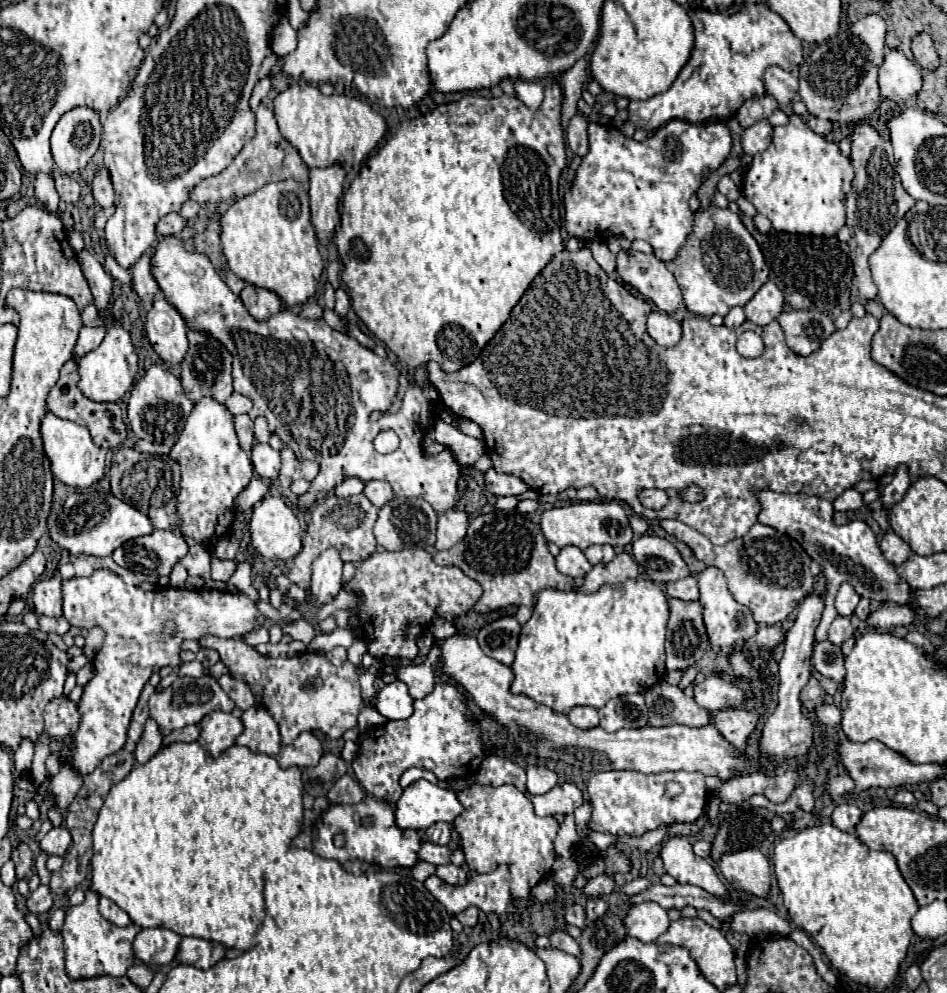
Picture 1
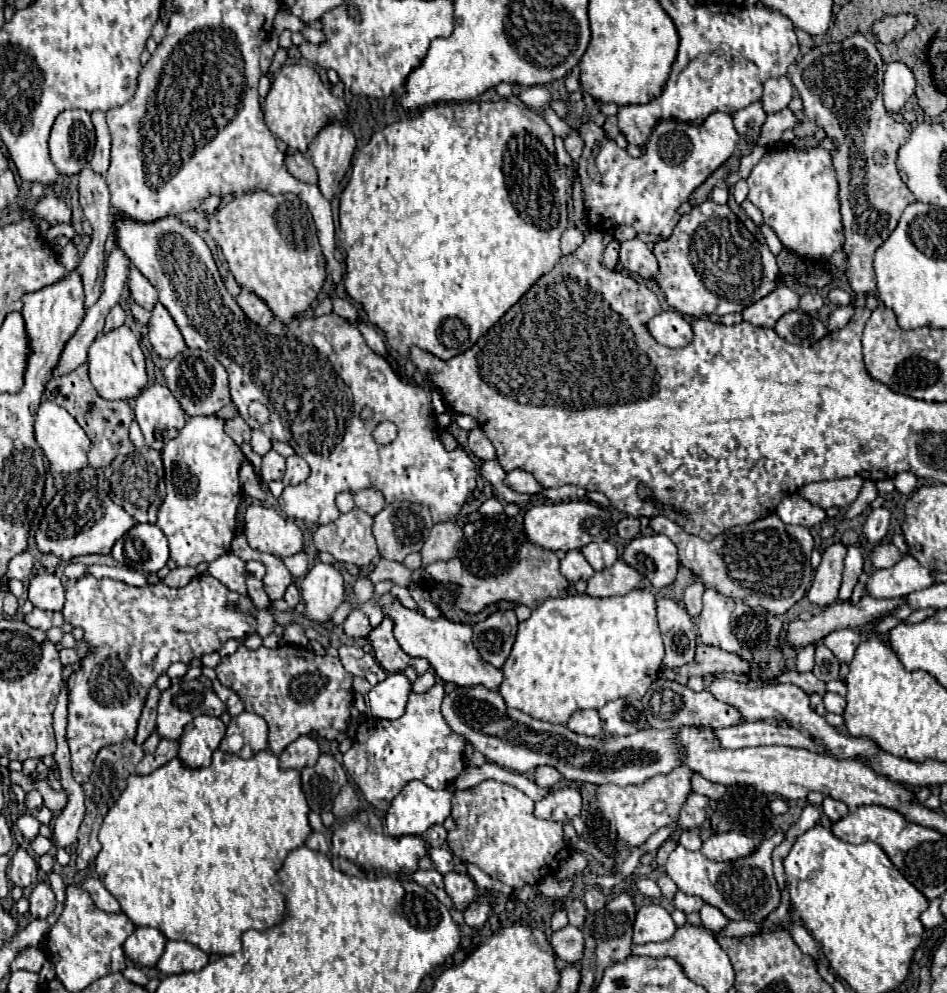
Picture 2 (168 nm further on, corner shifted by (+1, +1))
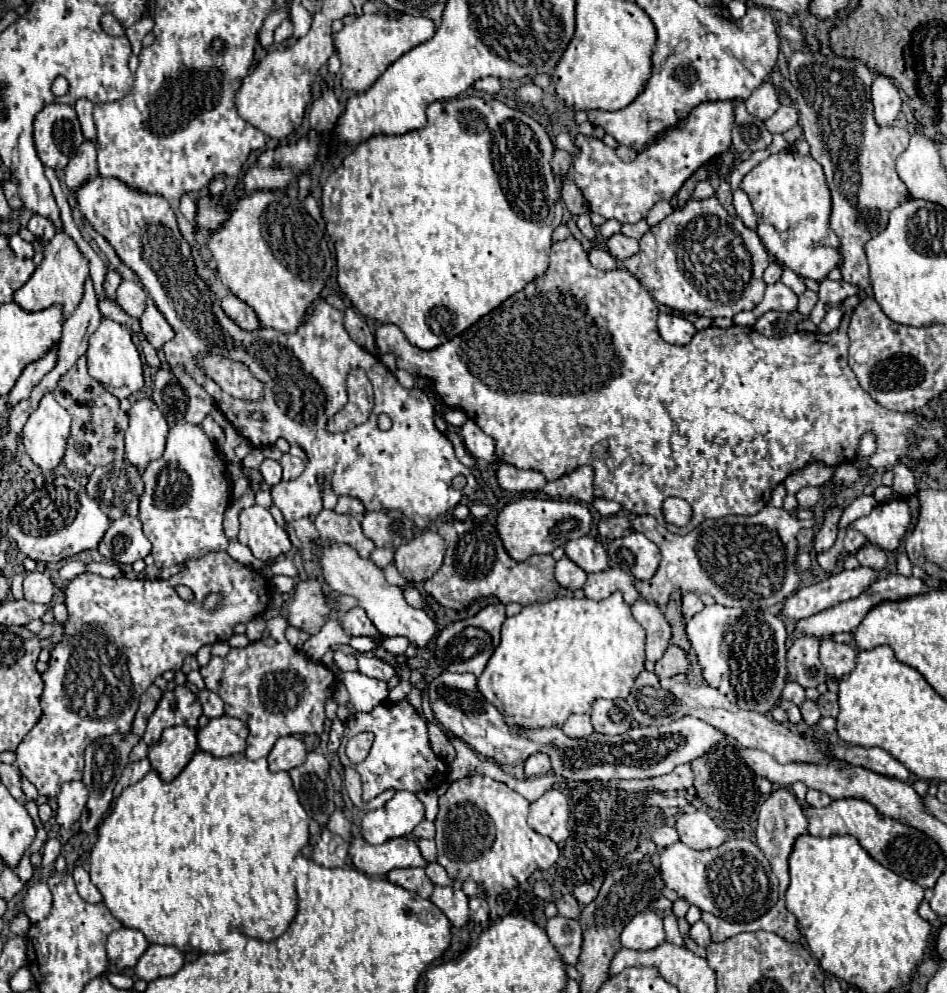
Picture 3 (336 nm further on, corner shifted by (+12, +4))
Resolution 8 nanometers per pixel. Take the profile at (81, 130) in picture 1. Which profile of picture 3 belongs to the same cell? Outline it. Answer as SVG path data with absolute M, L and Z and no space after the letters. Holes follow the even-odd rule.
M62 103L46 105L34 121L34 143L40 161L56 171L68 165L84 141L74 107Z

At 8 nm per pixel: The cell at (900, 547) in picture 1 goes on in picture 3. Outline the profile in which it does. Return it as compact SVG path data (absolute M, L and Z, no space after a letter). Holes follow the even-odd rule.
M866 543L864 547L858 549L856 559L860 561L862 567L870 567L870 569L876 569L876 571L886 567L886 551L876 547L876 545L870 545L870 543Z

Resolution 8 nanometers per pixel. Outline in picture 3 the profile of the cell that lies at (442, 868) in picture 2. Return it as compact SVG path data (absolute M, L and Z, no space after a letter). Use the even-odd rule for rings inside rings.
M436 861L426 865L426 875L428 875L430 881L436 883L436 885L450 885L450 883L452 883L450 877L448 877L448 873L446 873L446 869L440 867Z

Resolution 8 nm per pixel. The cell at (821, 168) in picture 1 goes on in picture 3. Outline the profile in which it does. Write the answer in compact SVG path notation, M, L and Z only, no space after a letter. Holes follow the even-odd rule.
M780 151L770 157L766 157L762 163L758 163L744 179L740 189L750 197L750 203L758 215L758 235L768 249L770 255L780 259L784 265L792 267L794 273L822 281L832 267L840 265L840 253L838 253L838 239L836 233L828 231L828 217L830 217L830 191L824 181L824 171L818 161L814 161L810 155L798 155L794 151Z

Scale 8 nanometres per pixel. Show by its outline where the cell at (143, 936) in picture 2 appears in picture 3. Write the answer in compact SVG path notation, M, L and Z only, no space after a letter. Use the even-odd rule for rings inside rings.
M120 927L118 931L108 935L106 951L108 951L108 959L118 969L126 969L126 967L134 967L138 963L138 959L148 949L148 945L150 943L142 931Z

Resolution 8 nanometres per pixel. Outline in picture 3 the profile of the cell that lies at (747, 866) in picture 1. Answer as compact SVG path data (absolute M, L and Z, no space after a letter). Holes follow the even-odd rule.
M702 809L678 815L676 829L680 841L696 851L720 847L728 839L728 833Z

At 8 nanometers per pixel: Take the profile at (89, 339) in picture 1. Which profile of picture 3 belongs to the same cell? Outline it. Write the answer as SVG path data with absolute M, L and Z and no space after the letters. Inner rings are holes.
M110 269L108 275L106 275L106 281L104 281L104 293L106 293L106 299L108 299L108 301L114 301L114 295L116 295L116 289L118 289L120 281L122 281L122 279Z

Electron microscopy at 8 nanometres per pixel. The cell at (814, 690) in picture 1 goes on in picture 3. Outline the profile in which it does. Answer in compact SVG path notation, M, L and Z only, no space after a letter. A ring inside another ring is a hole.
M806 699L806 701L800 705L800 711L802 711L804 721L806 721L810 727L818 723L818 719L820 719L820 711L818 711L818 707L816 707L816 703L814 703L814 701Z

